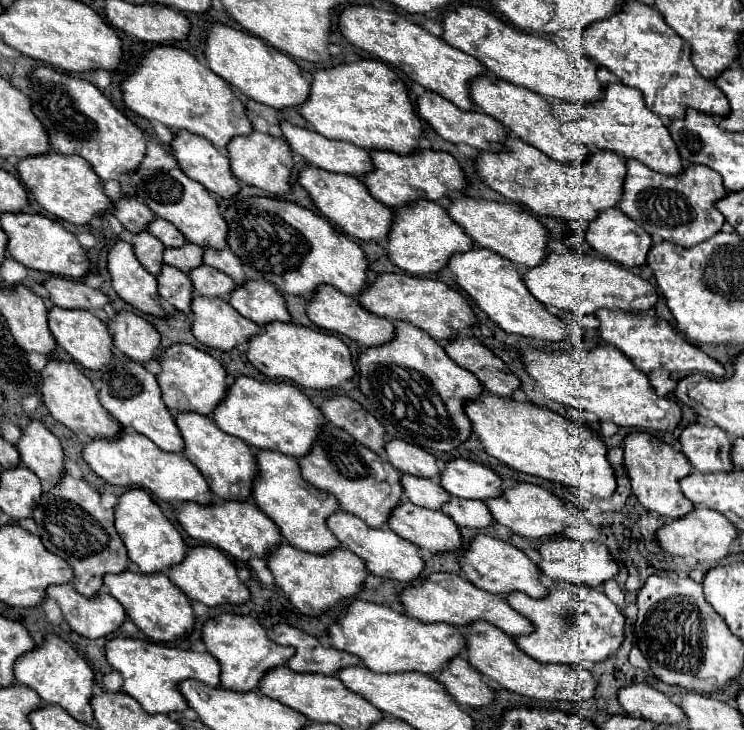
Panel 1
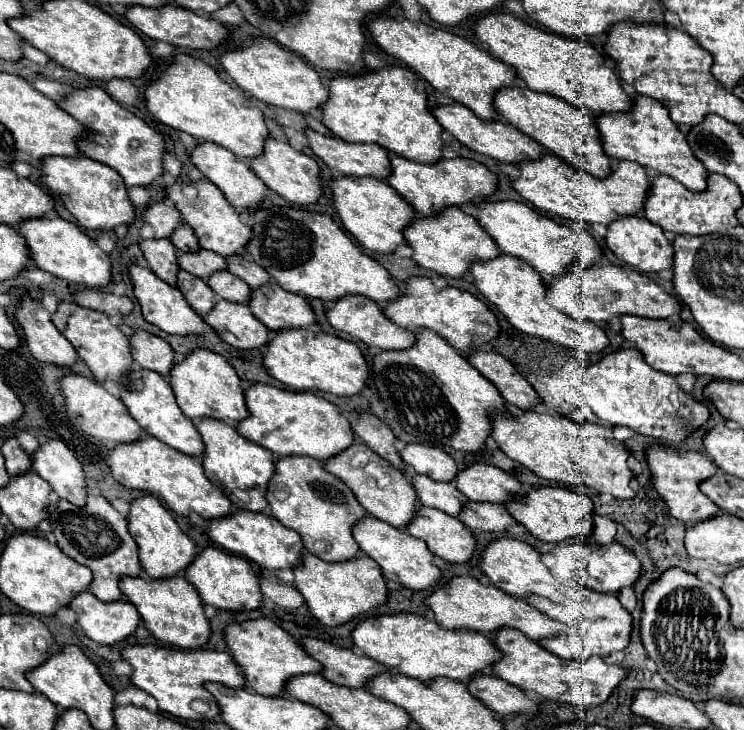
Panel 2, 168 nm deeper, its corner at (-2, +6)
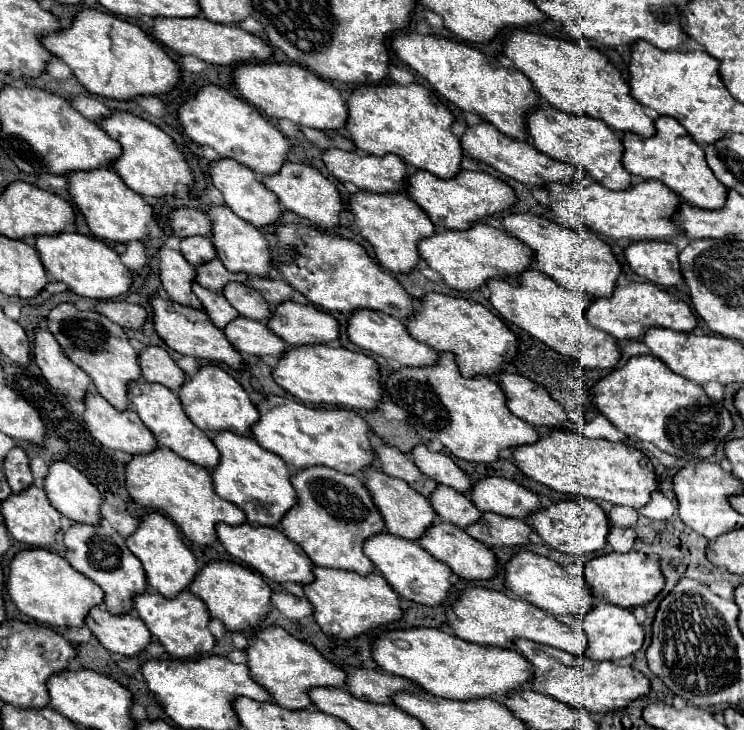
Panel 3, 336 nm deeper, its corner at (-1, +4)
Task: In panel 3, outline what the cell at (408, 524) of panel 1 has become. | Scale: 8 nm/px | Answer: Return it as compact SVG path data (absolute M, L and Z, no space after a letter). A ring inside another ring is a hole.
M436 520L424 532L424 536L418 542L436 560L440 560L446 566L450 566L450 570L456 572L460 578L466 578L466 580L488 580L488 578L492 578L496 574L496 556L492 554L492 550L486 548L484 544L480 544L478 540L474 540L472 536L468 536L464 532L464 528L456 528L454 524L448 524L444 520Z

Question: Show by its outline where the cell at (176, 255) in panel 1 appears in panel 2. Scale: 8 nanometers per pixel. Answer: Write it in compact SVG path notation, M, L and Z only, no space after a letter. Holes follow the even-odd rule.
M199 250L195 254L179 254L179 266L181 270L207 280L211 274L219 272L219 270L227 270L227 262L223 256L209 252L209 250Z

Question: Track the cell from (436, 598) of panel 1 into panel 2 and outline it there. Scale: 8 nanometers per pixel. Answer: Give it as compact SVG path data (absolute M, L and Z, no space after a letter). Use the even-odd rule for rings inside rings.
M457 576L445 584L445 588L435 590L427 598L429 608L435 612L435 622L447 630L475 630L481 634L493 634L501 628L515 628L521 630L531 640L539 642L541 638L553 638L557 634L567 632L567 626L545 616L529 602L509 596L507 592L491 586L481 584L473 576Z

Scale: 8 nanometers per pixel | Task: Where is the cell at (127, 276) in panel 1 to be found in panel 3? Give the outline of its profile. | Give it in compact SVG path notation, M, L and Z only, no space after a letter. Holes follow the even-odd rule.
M158 294L150 296L150 306L152 306L152 312L154 312L154 328L158 332L158 336L176 352L180 354L188 354L188 356L194 356L194 358L208 358L208 360L218 360L218 362L224 362L236 370L242 368L242 358L240 354L236 352L236 348L226 340L224 332L220 328L216 328L210 318L206 316L204 310L196 310L196 308L190 308L190 306L182 306L182 304L176 304L168 298L162 298Z

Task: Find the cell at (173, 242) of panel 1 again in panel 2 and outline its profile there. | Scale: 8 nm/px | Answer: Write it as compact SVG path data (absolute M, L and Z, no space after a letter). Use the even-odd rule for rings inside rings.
M187 224L179 226L179 228L175 230L175 234L173 234L169 240L171 240L181 252L197 252L197 250L201 250L195 232L193 232Z

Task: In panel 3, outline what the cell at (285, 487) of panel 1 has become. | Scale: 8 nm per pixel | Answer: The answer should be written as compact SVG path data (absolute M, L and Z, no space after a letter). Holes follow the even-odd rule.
M310 466L290 478L298 504L282 518L282 530L302 546L316 566L342 568L358 574L374 572L374 564L364 556L362 542L384 530L384 520L372 504L372 498L358 476L342 474L324 466Z

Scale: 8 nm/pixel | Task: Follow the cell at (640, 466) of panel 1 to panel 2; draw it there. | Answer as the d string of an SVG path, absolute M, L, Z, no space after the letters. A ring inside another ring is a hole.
M655 446L655 448L647 450L647 462L653 472L653 486L659 492L659 496L667 502L671 516L675 516L677 520L681 520L689 526L695 526L695 524L705 522L719 514L719 506L715 502L711 502L699 490L701 482L705 482L707 478L711 478L719 472L717 464L707 454L687 452L687 450L679 450L673 446Z

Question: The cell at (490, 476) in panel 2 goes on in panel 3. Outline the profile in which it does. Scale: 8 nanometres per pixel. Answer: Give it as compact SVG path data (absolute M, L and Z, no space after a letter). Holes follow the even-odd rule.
M498 476L478 480L470 488L468 498L480 512L496 512L520 520L528 520L528 516L540 508L540 500L534 492L526 490L514 480Z

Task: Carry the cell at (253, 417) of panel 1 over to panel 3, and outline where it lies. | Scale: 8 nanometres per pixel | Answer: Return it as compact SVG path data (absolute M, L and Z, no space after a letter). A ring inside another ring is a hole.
M268 396L258 406L260 420L252 426L254 440L278 454L288 466L296 470L308 466L328 466L344 474L358 474L364 466L374 462L374 450L368 440L368 424L346 408L312 408L280 396Z

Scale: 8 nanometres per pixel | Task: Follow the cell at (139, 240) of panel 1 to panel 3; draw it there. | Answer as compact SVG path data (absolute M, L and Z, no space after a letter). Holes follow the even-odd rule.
M162 246L158 250L158 264L160 264L160 282L168 294L170 300L192 306L192 308L202 308L200 300L194 296L190 284L194 282L194 266L190 266L184 256L178 250Z

